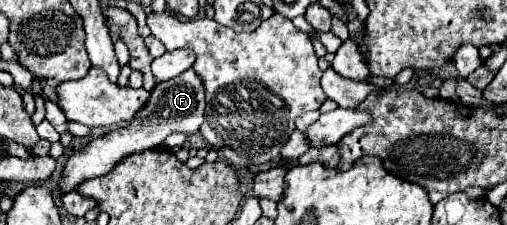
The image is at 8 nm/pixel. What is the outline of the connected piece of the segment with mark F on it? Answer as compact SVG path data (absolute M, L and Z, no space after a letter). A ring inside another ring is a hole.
M192 68L182 72L180 76L176 76L172 80L160 82L150 92L150 98L148 98L146 106L142 106L142 110L138 110L136 116L126 126L110 130L104 136L92 138L86 146L82 146L82 148L78 148L70 154L70 158L66 160L64 172L60 176L60 182L58 182L58 192L66 194L66 192L78 188L86 180L108 174L130 154L142 154L146 150L154 150L174 132L184 132L188 136L196 134L200 124L202 124L204 106L206 106L204 86L202 86L202 80L194 74Z

